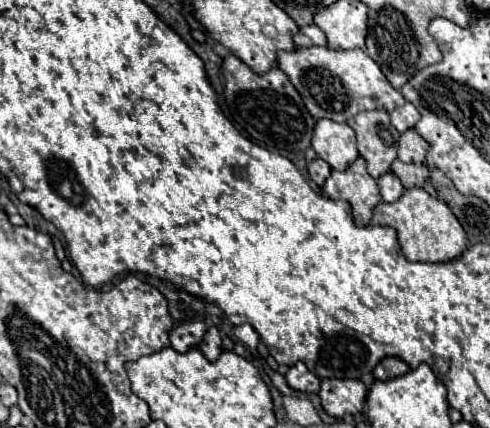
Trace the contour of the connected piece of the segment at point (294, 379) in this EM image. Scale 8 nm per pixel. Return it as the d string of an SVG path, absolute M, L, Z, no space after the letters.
M301 361L289 367L285 379L287 379L287 385L299 393L317 393L321 383L313 373L309 373L309 369Z

